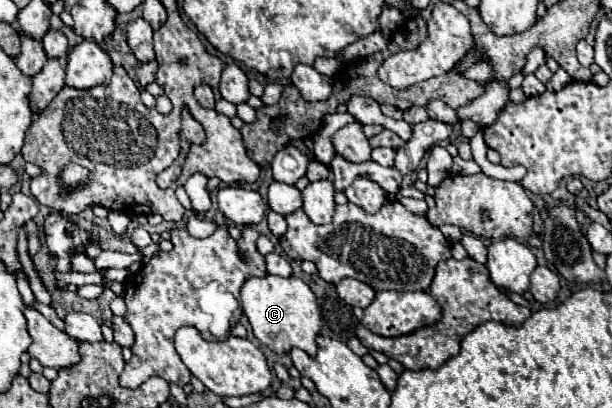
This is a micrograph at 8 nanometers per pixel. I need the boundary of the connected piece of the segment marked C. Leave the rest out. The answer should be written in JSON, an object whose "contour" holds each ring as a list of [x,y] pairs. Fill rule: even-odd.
{"contour":[[[249,277],[241,287],[241,307],[253,325],[255,337],[275,353],[289,353],[291,347],[299,347],[311,357],[317,351],[315,337],[321,329],[321,311],[317,307],[315,293],[309,285],[297,277]]]}

